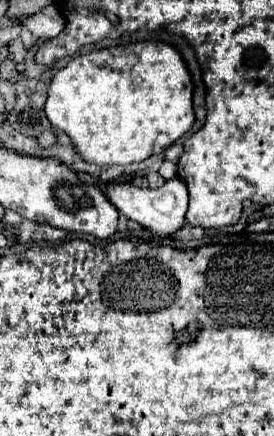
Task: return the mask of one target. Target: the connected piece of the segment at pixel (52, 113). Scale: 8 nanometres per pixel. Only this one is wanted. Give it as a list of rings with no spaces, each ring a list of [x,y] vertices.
[[[138,41],[90,51],[68,61],[52,79],[46,101],[46,117],[54,129],[70,135],[72,145],[84,161],[96,165],[128,165],[162,153],[190,131],[196,119],[192,95],[192,75],[178,49],[164,41]]]

